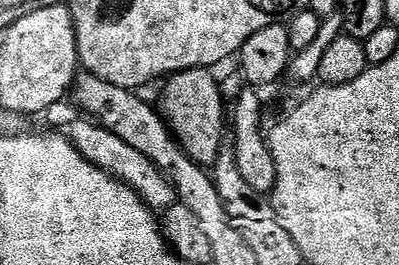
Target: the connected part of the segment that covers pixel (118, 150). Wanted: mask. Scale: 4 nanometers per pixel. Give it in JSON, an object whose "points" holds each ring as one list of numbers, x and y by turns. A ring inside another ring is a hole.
{"points":[[81,118,71,121,68,137,73,140,74,147,86,159,114,174,123,183,129,184,134,191,137,191,151,205,158,202,162,209,166,209,175,202,176,192,173,182,163,175,162,171,152,160,146,157,144,153,140,153,140,149,134,149,128,141,124,141,124,137,118,137,116,133,109,131,107,127,102,126,101,123,93,118]]}

